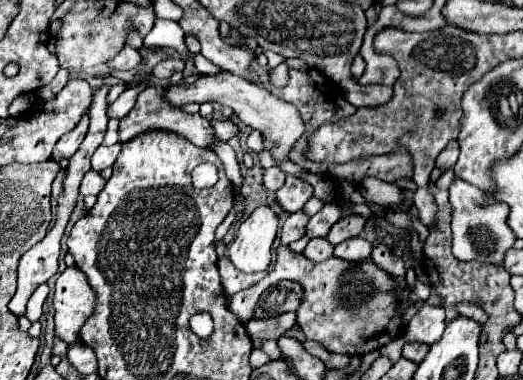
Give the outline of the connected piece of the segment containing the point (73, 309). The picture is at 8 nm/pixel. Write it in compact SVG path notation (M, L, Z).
M76 266L66 268L54 288L56 336L68 346L80 344L80 328L94 314L94 308L96 292L88 286L86 274Z

